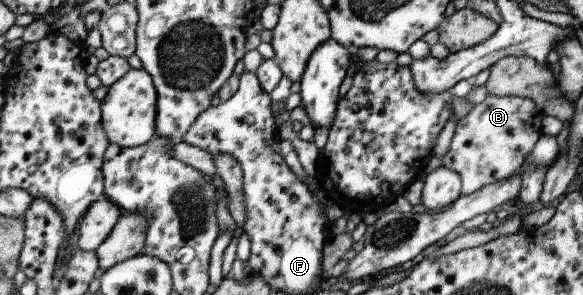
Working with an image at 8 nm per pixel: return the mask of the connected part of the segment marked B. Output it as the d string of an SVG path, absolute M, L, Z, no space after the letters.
M489 94L483 103L474 106L469 115L465 115L458 121L449 153L443 159L443 167L461 175L462 195L477 193L483 187L495 185L495 183L519 173L524 165L525 158L531 153L535 142L540 138L537 135L539 127L541 127L541 113L535 111L533 100L513 95L497 96Z

